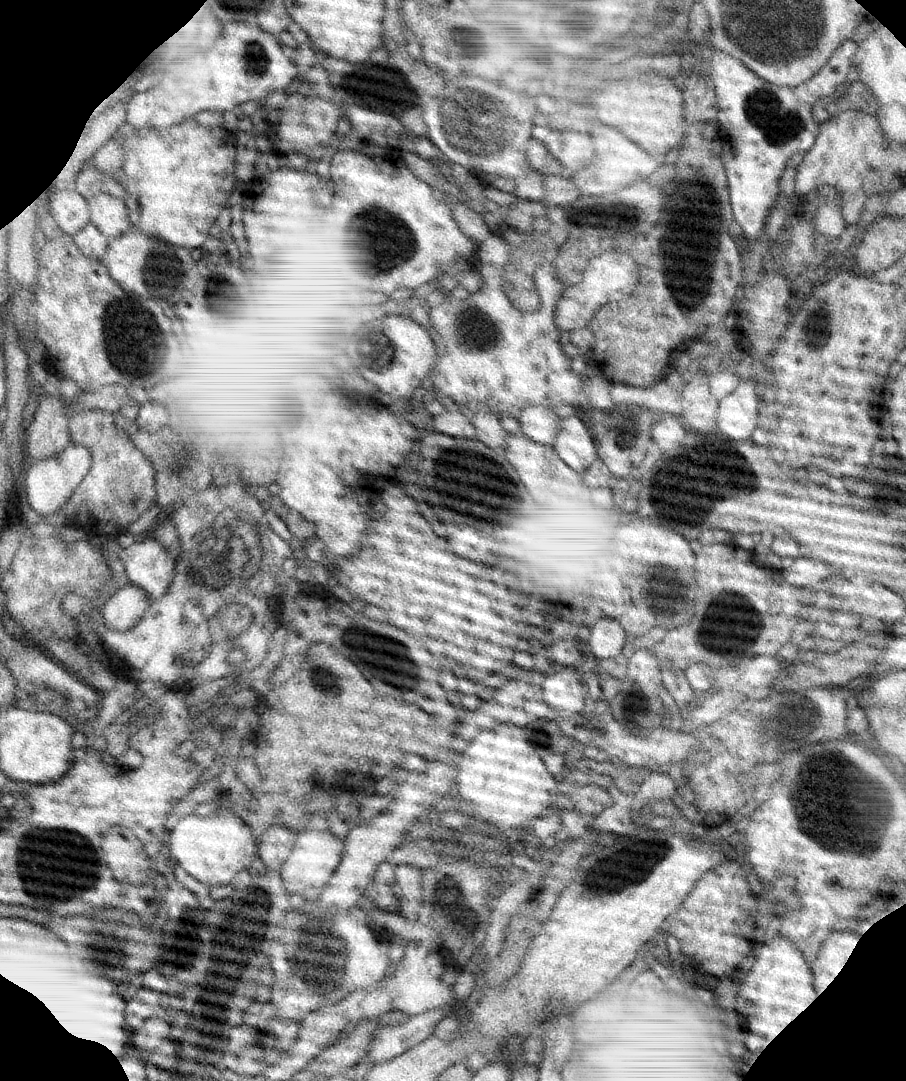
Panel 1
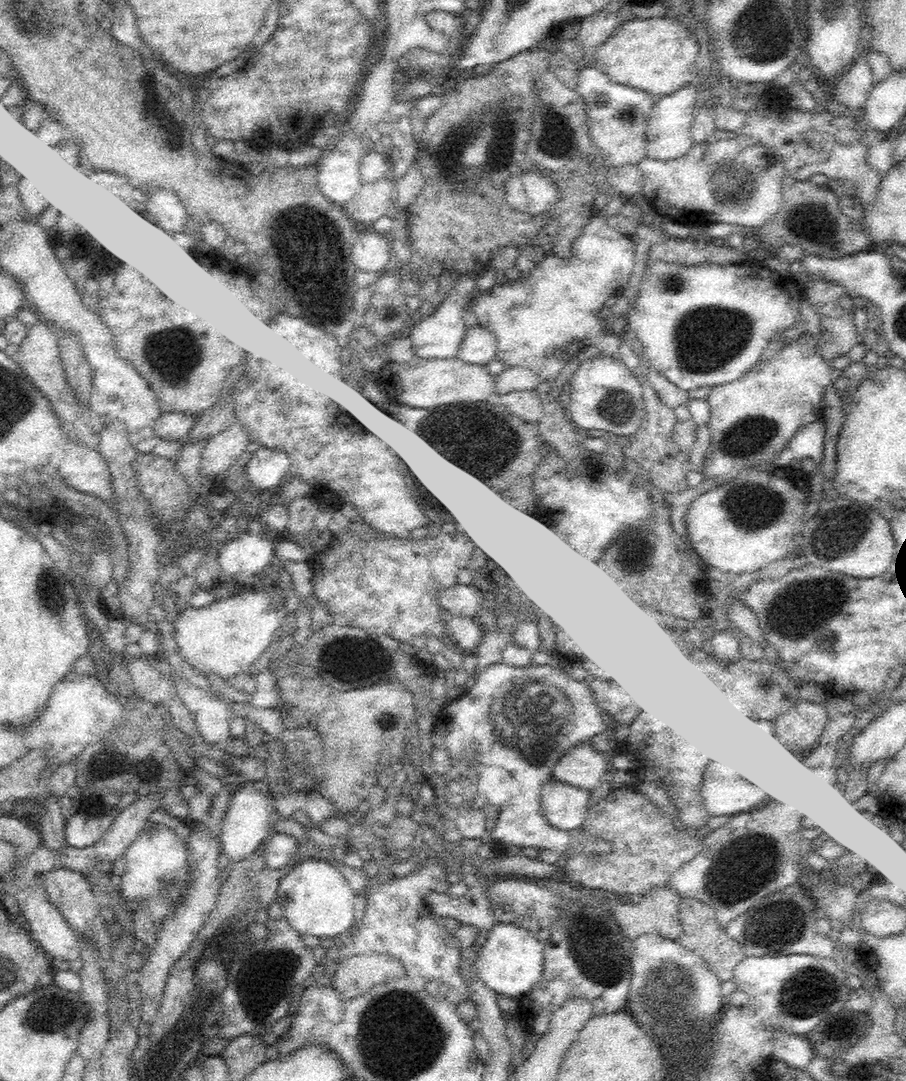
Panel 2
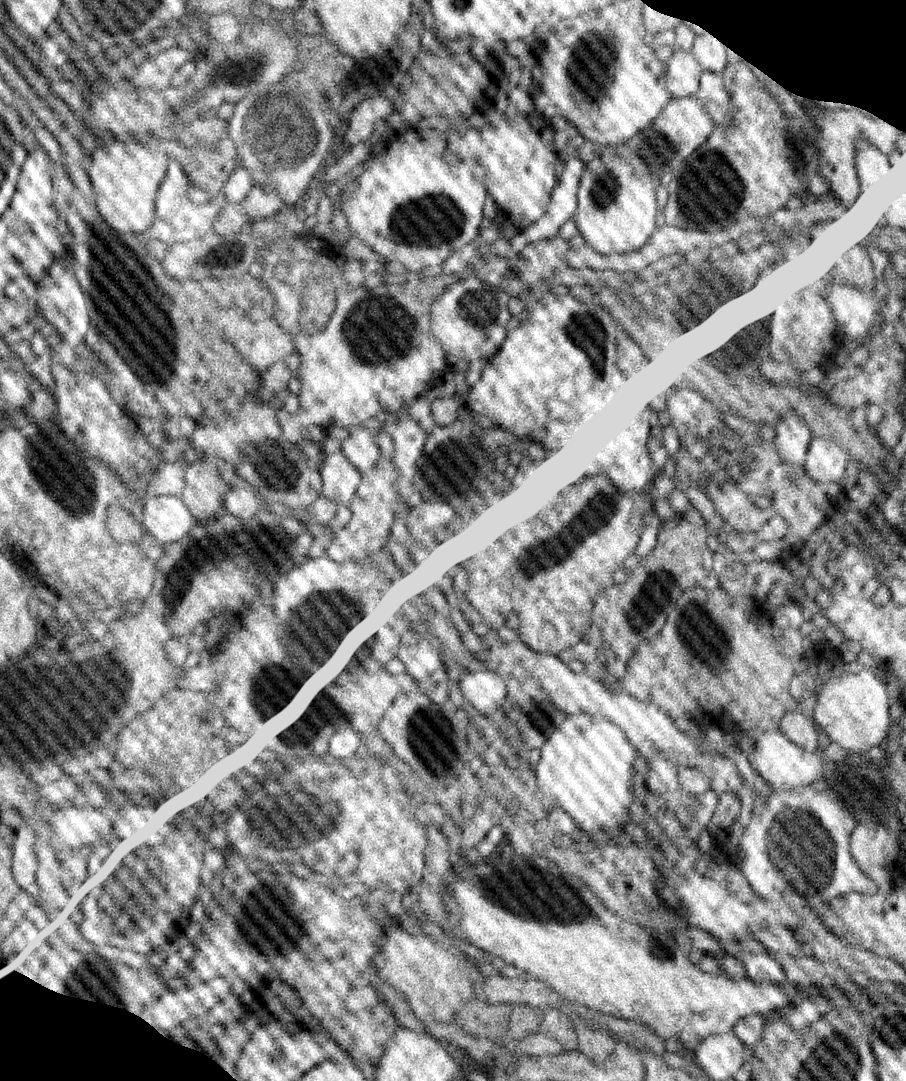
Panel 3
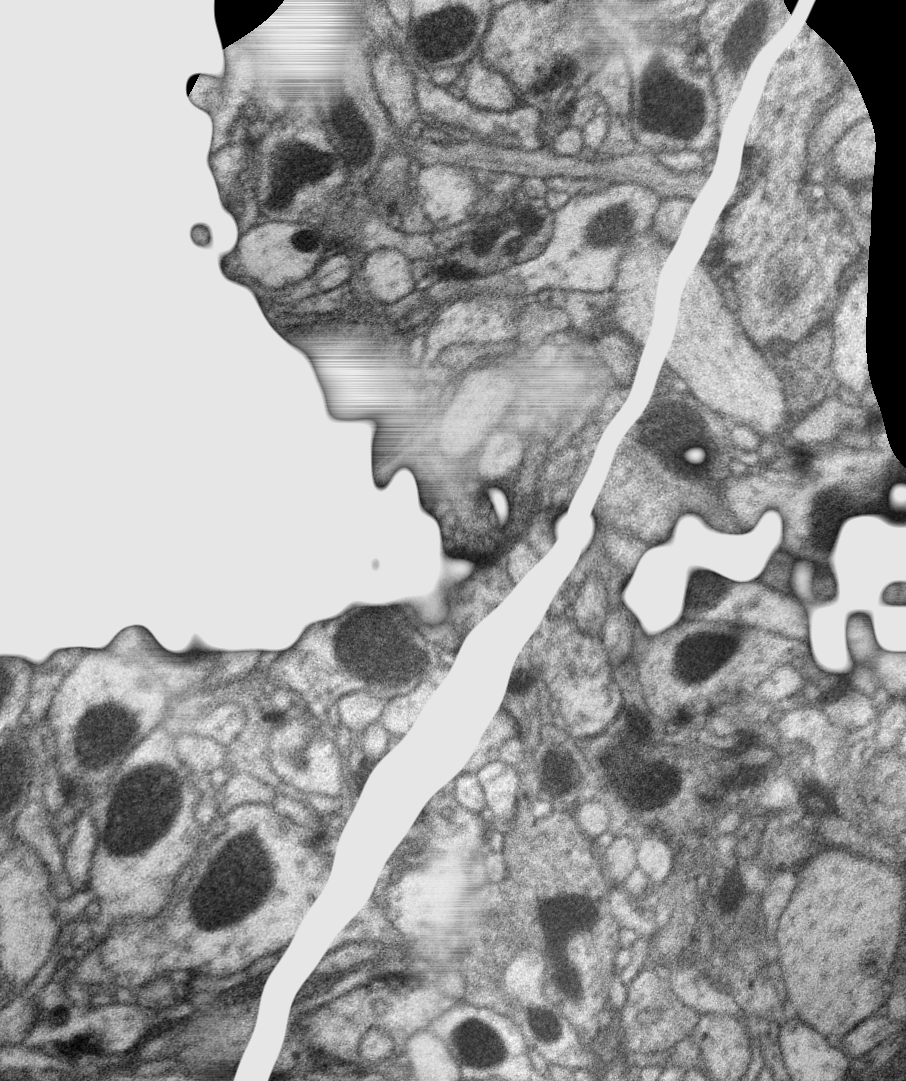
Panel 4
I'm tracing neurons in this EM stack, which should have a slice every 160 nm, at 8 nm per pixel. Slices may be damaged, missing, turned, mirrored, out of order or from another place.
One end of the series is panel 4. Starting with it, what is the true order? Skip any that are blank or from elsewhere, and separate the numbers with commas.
4, 2, 1, 3

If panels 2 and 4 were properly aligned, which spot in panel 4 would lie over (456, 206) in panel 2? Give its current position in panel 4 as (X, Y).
(560, 893)

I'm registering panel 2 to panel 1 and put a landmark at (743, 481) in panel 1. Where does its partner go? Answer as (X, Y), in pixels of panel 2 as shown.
(283, 221)

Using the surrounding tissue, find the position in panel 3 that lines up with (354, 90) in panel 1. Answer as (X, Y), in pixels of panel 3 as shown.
(382, 71)

